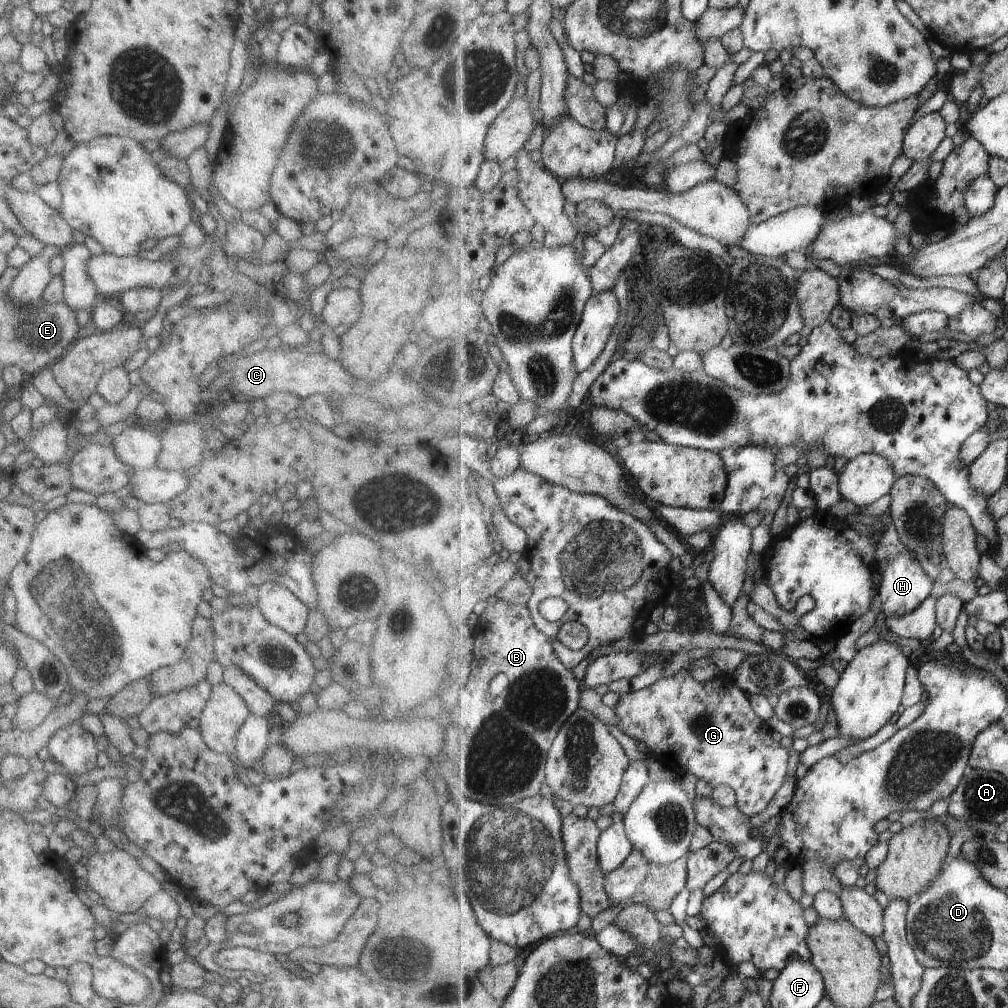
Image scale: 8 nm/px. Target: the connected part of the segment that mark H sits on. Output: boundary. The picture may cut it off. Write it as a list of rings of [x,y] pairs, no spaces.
[[[904,550],[889,559],[888,568],[881,573],[878,597],[880,598],[881,610],[887,618],[909,614],[931,597],[935,579],[929,578],[925,574],[925,570],[921,568],[921,564],[918,564],[912,557],[914,557],[913,553]]]

